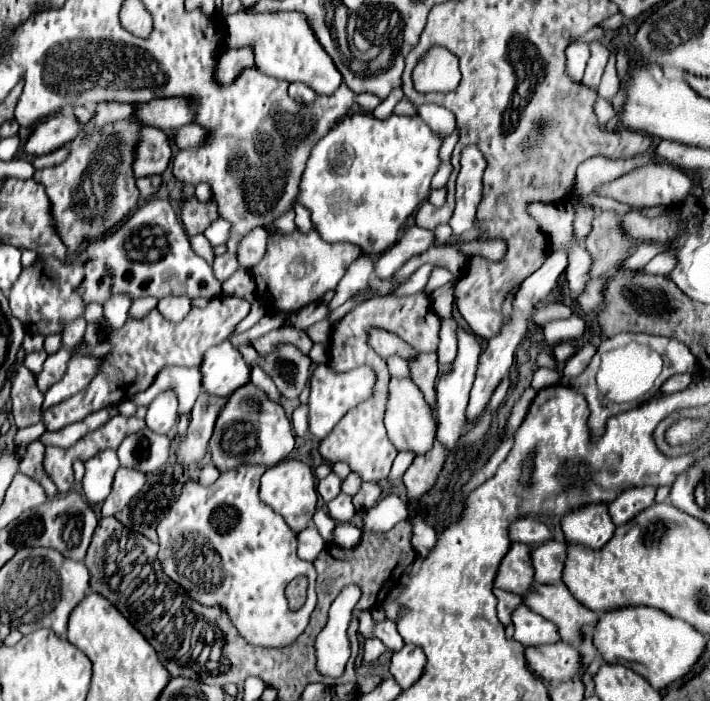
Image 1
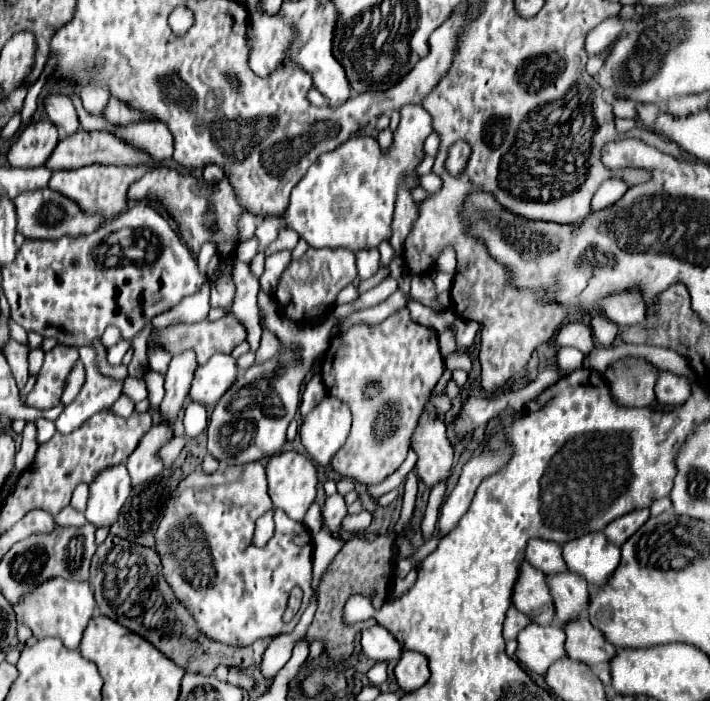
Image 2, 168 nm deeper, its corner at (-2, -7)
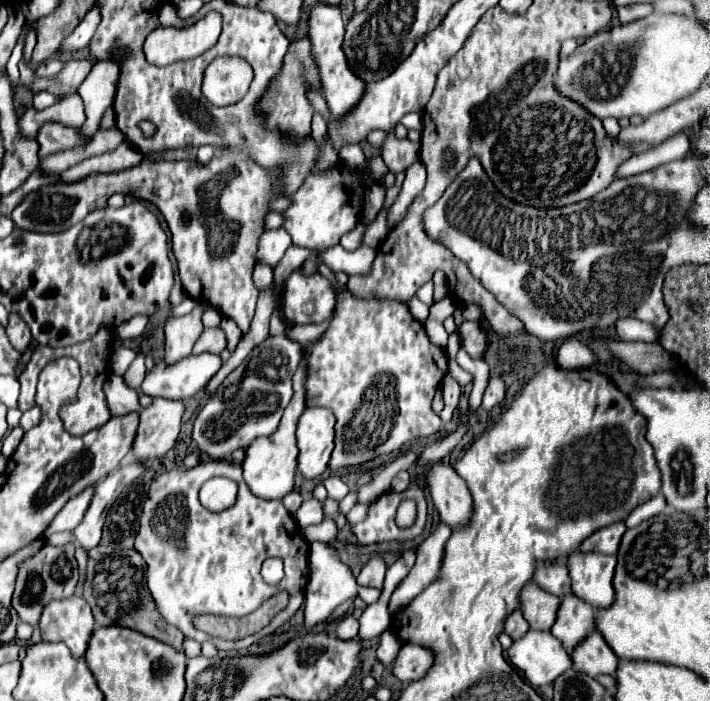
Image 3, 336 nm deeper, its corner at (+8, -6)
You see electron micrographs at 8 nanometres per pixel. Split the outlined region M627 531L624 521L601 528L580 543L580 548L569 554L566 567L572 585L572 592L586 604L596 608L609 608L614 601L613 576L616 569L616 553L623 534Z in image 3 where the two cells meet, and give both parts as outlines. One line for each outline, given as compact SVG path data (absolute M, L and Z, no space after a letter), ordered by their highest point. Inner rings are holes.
M624 521L601 528L580 543L581 552L597 552L616 556L623 534L627 531Z
M578 549L569 554L565 564L574 595L594 609L609 608L613 604L616 556Z

